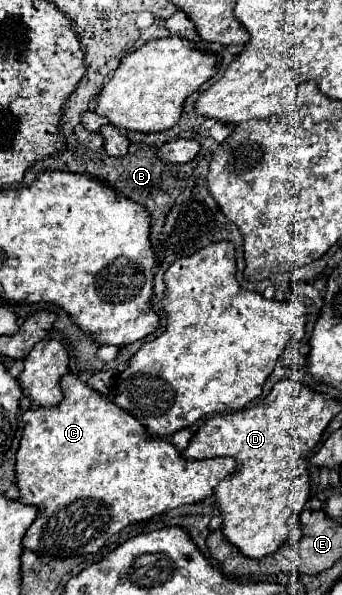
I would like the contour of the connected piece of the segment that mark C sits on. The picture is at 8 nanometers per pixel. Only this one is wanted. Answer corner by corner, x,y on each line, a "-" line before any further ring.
76,373
62,377
62,391
64,399
58,405
24,413
24,435
16,455
20,501
38,507
38,517
24,537
24,547
38,555
74,557
96,553
114,533
130,523
206,499
222,479
236,471
234,457
188,461
166,437
148,437
148,431
138,419
122,411
110,397
88,387

